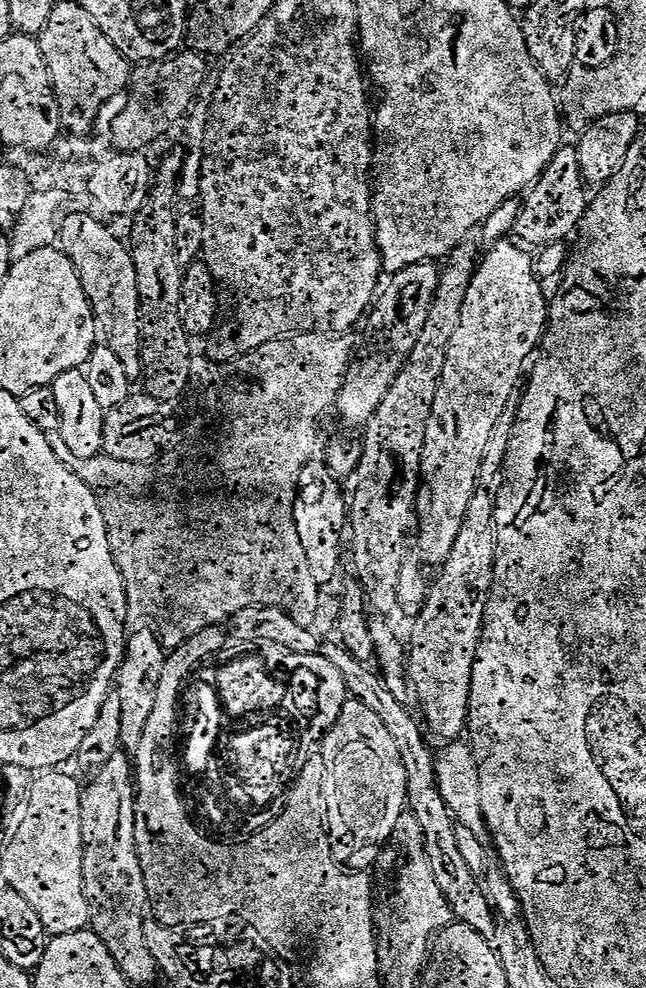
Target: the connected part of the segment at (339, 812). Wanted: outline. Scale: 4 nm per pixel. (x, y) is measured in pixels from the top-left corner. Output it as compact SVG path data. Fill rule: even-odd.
M350 698L346 702L346 706L342 706L342 710L338 714L338 718L334 718L334 722L323 733L324 745L322 751L324 754L324 806L326 809L326 827L328 830L328 841L332 847L333 854L341 861L347 862L353 860L360 854L360 862L362 862L362 854L371 854L373 858L379 856L380 851L386 846L386 842L390 842L390 834L394 834L394 830L405 819L408 803L408 774L404 771L404 755L398 746L398 738L394 734L394 730L386 721L380 717L378 710L374 710L374 706L370 706L370 702Z

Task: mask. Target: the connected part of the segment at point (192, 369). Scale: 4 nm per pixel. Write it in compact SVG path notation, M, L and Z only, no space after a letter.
M307 334L281 336L268 341L267 344L259 344L252 352L244 352L241 356L225 358L215 356L213 352L207 350L193 351L188 357L188 374L184 378L184 389L175 401L176 408L180 411L180 429L177 432L175 429L171 439L157 448L151 456L145 456L142 460L118 460L115 456L99 450L86 453L72 452L55 430L47 433L50 450L54 450L54 454L58 454L61 462L70 466L70 470L74 470L74 474L78 474L86 482L86 486L90 486L96 504L100 508L104 528L108 531L112 553L124 579L124 597L128 603L129 617L133 621L136 619L142 627L148 628L147 639L157 649L172 648L178 642L182 642L182 638L194 634L200 628L209 627L219 616L228 616L231 612L246 614L251 610L266 608L287 617L297 627L311 625L316 613L316 604L322 593L316 587L306 550L302 546L302 538L298 534L296 494L298 481L306 470L313 467L312 459L315 461L320 451L320 434L324 430L324 417L328 415L332 405L344 369L345 355L345 345L340 345L335 339Z

